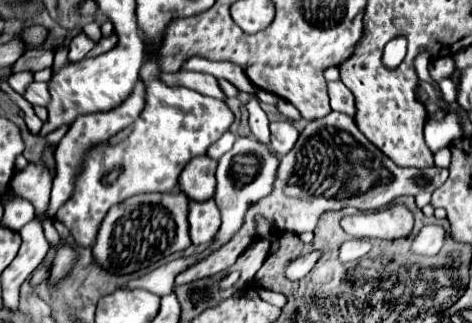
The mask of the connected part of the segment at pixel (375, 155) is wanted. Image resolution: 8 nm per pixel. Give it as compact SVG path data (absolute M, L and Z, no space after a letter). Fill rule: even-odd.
M329 83L329 97L331 97L331 113L327 117L311 121L299 135L293 151L281 157L279 175L273 185L273 193L261 199L259 203L251 205L245 215L245 223L241 231L217 253L207 257L205 261L197 263L195 267L187 269L175 278L175 285L183 285L211 277L213 273L221 273L229 269L237 257L259 239L255 215L263 215L277 233L303 233L313 231L319 217L325 211L337 211L343 207L355 207L359 211L373 211L387 207L393 199L401 195L419 195L423 191L435 191L443 185L447 171L439 167L417 169L417 167L399 167L387 155L383 155L369 139L357 129L355 125L355 97L353 93L341 83ZM345 113L345 115L343 115ZM349 115L349 117L347 117Z

